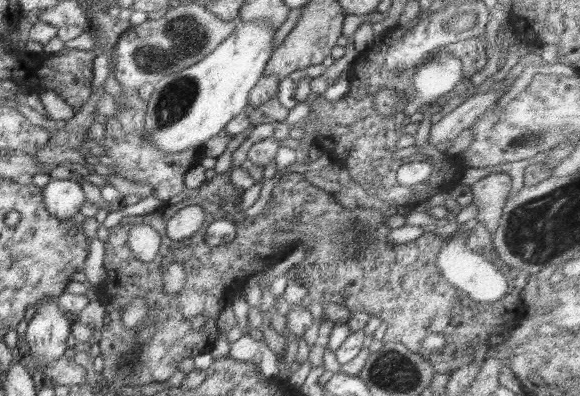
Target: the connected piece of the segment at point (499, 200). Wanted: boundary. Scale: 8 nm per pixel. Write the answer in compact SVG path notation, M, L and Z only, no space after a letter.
M495 172L470 185L473 193L473 205L477 205L479 226L484 226L491 233L498 227L507 197L511 191L511 177L505 172Z

